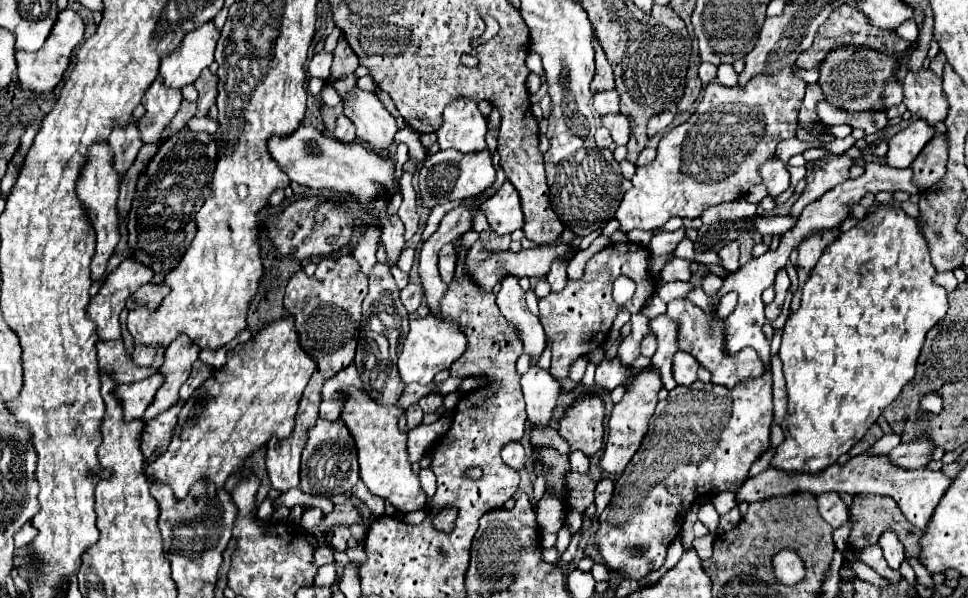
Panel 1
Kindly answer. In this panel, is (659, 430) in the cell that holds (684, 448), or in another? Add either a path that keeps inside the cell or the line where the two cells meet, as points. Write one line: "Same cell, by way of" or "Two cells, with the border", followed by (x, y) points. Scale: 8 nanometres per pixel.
Same cell, by way of (668, 444)

